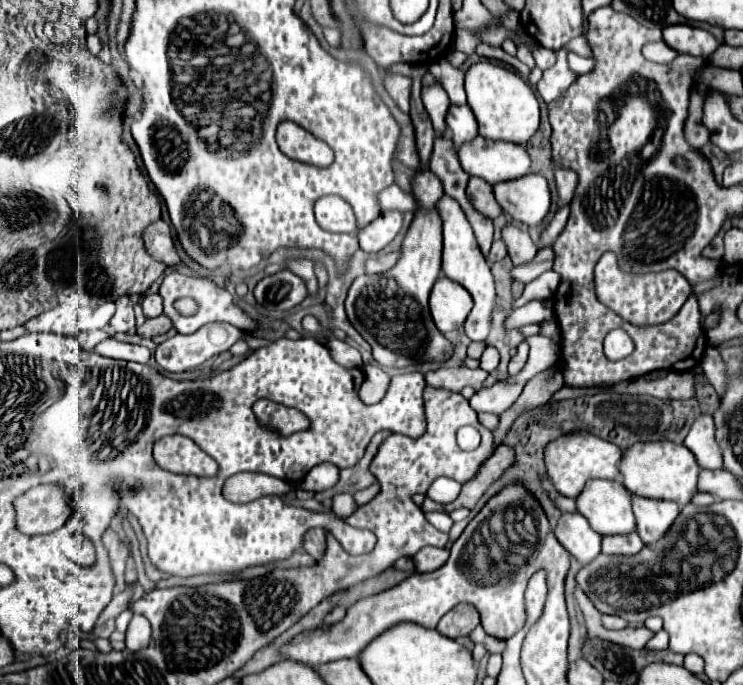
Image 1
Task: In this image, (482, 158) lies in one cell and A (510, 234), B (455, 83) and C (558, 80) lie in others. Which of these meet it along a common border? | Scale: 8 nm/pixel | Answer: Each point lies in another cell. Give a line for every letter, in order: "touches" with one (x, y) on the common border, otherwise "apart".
A: apart
B: apart
C: apart

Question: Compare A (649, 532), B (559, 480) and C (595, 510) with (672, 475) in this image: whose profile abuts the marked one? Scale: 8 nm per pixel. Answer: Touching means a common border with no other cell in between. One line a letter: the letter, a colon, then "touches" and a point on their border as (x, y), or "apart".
A: touches (657, 499)
B: touches (619, 465)
C: touches (625, 487)

